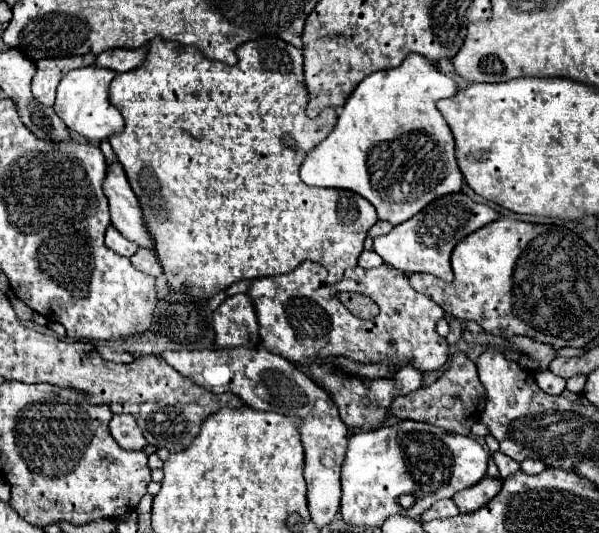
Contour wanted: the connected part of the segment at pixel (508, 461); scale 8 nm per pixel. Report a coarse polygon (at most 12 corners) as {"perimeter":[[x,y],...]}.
{"perimeter":[[499,451],[493,453],[501,471],[501,479],[507,479],[521,469],[521,463],[513,461]]}

